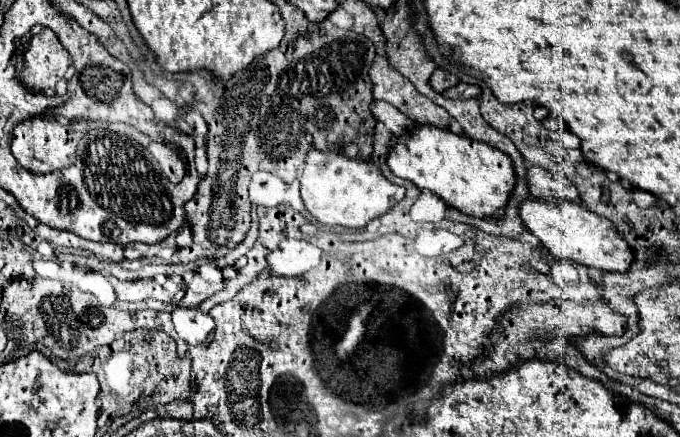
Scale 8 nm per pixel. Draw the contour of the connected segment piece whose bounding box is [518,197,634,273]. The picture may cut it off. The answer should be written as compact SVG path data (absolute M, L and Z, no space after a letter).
M530 197L520 203L518 213L522 217L524 227L554 255L554 259L568 259L572 263L620 273L624 273L634 259L632 249L616 233L614 225L606 217L588 211L582 203L562 199L540 201L536 197Z

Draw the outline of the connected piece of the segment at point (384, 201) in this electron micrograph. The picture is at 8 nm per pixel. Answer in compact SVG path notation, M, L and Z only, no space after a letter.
M310 149L300 177L300 195L306 209L318 223L328 227L364 229L372 219L388 213L404 193L406 189L384 179L374 163L348 159L338 151Z

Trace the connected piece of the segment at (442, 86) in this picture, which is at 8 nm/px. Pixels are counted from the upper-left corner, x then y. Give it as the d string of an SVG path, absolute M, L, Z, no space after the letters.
M436 69L436 71L432 73L432 77L430 77L430 85L432 85L432 89L434 89L436 93L444 93L446 89L458 85L458 79L456 79L454 75L442 71L442 69Z

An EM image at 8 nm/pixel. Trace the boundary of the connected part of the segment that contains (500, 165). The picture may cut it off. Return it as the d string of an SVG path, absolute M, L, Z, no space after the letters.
M414 125L406 135L396 137L388 151L386 163L396 177L412 181L418 189L430 189L434 195L444 199L446 205L472 217L502 217L508 195L514 187L512 161L502 151L482 141L474 141L466 135L456 135L448 129L440 129L434 125Z

